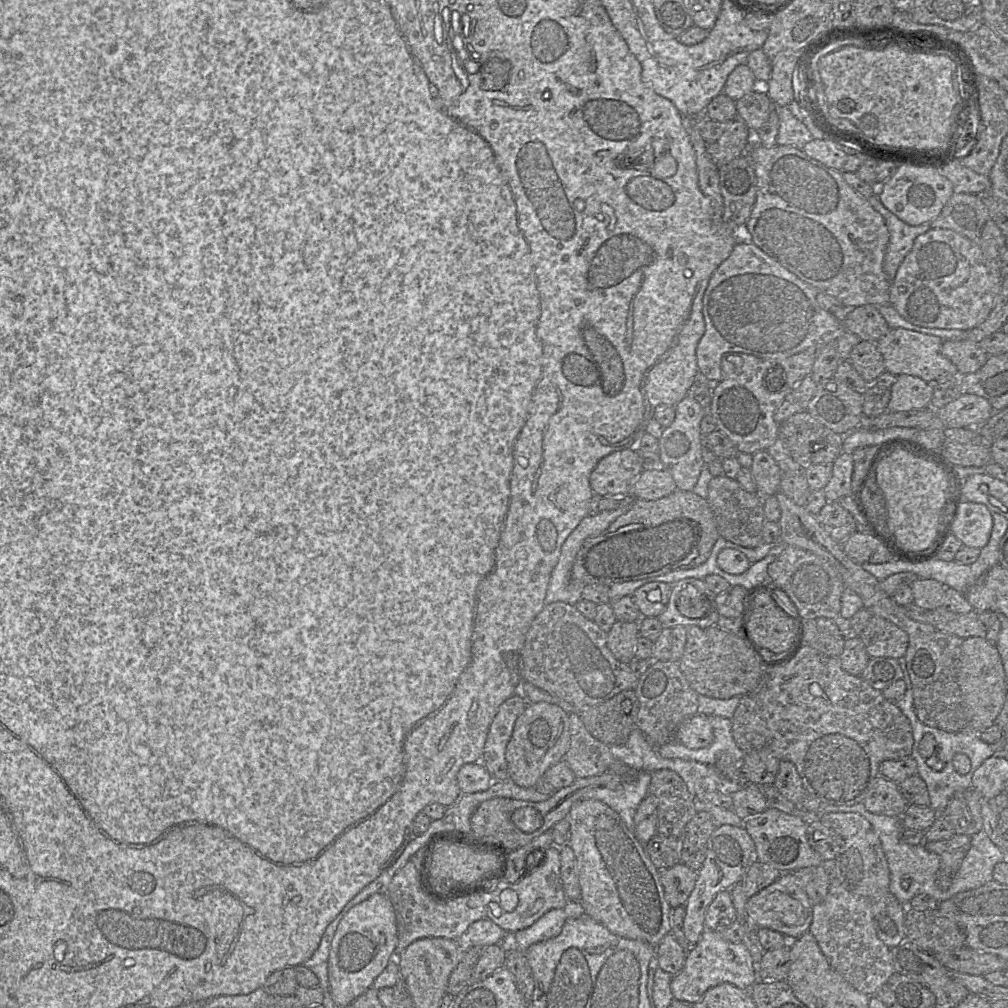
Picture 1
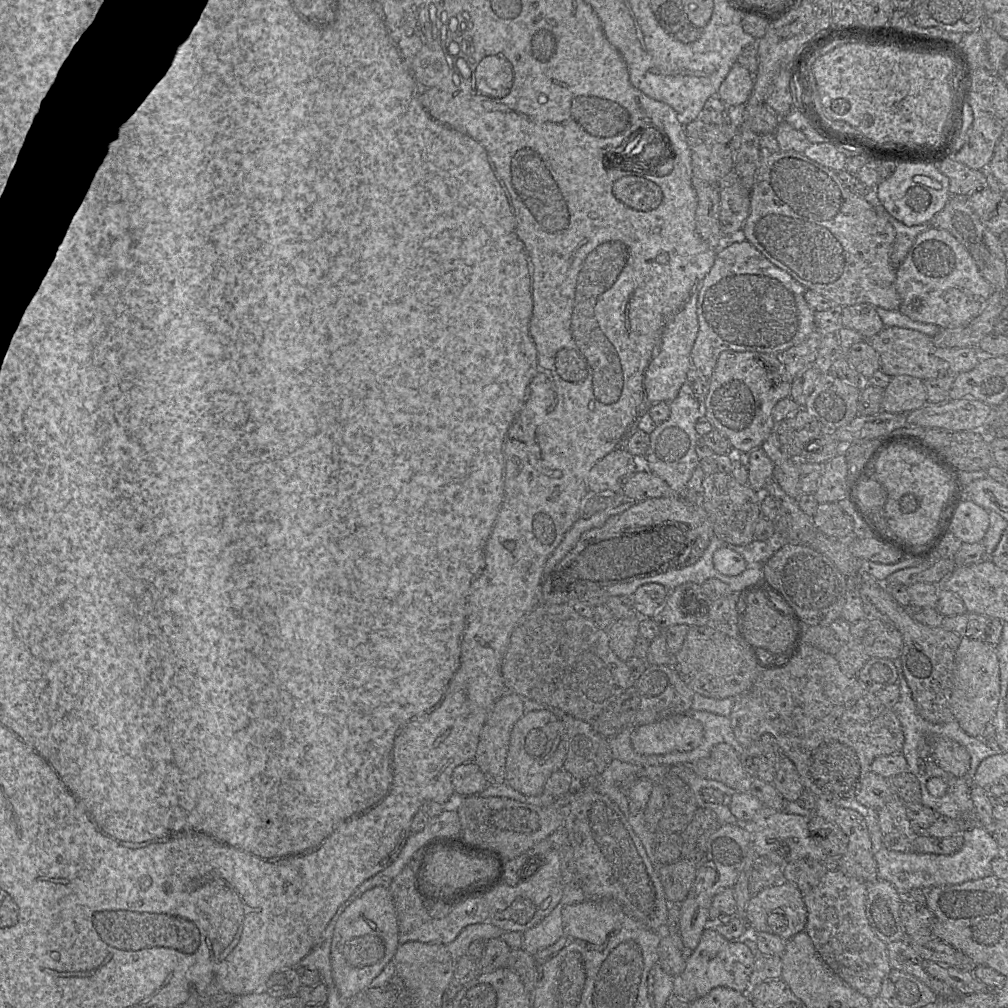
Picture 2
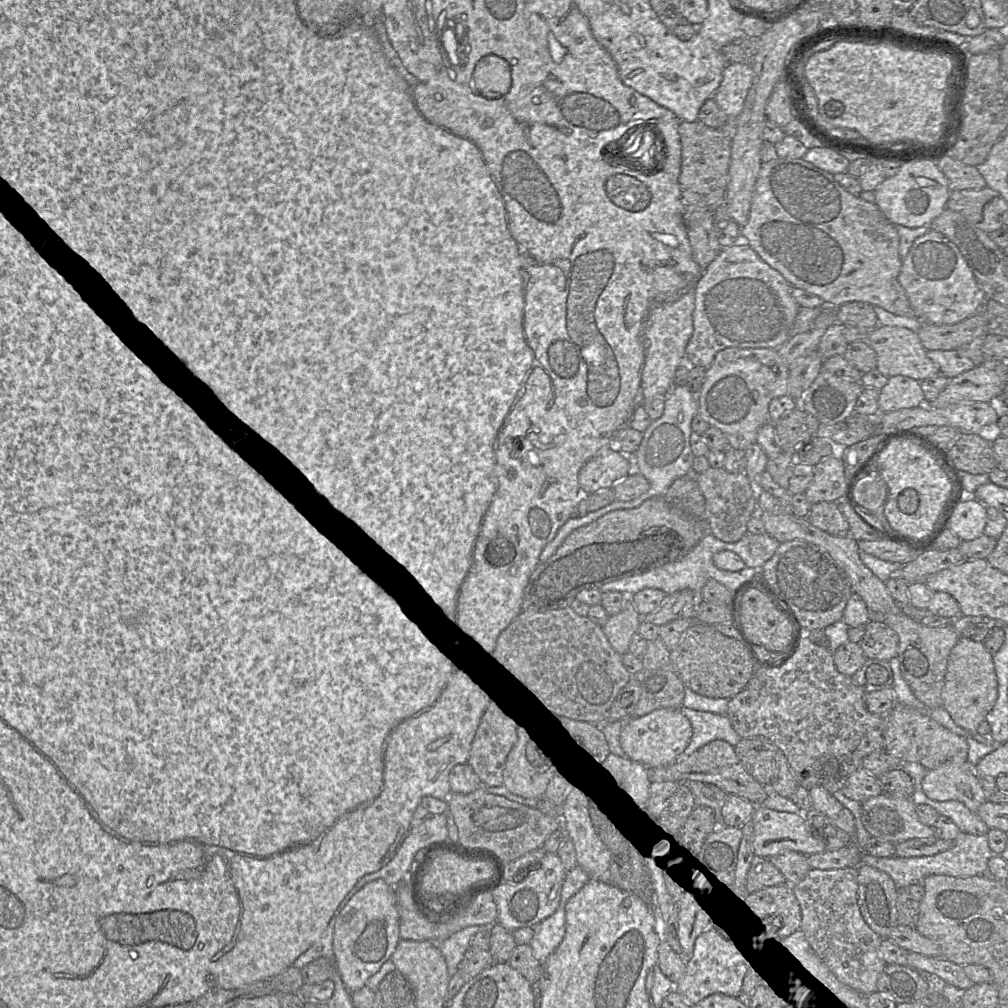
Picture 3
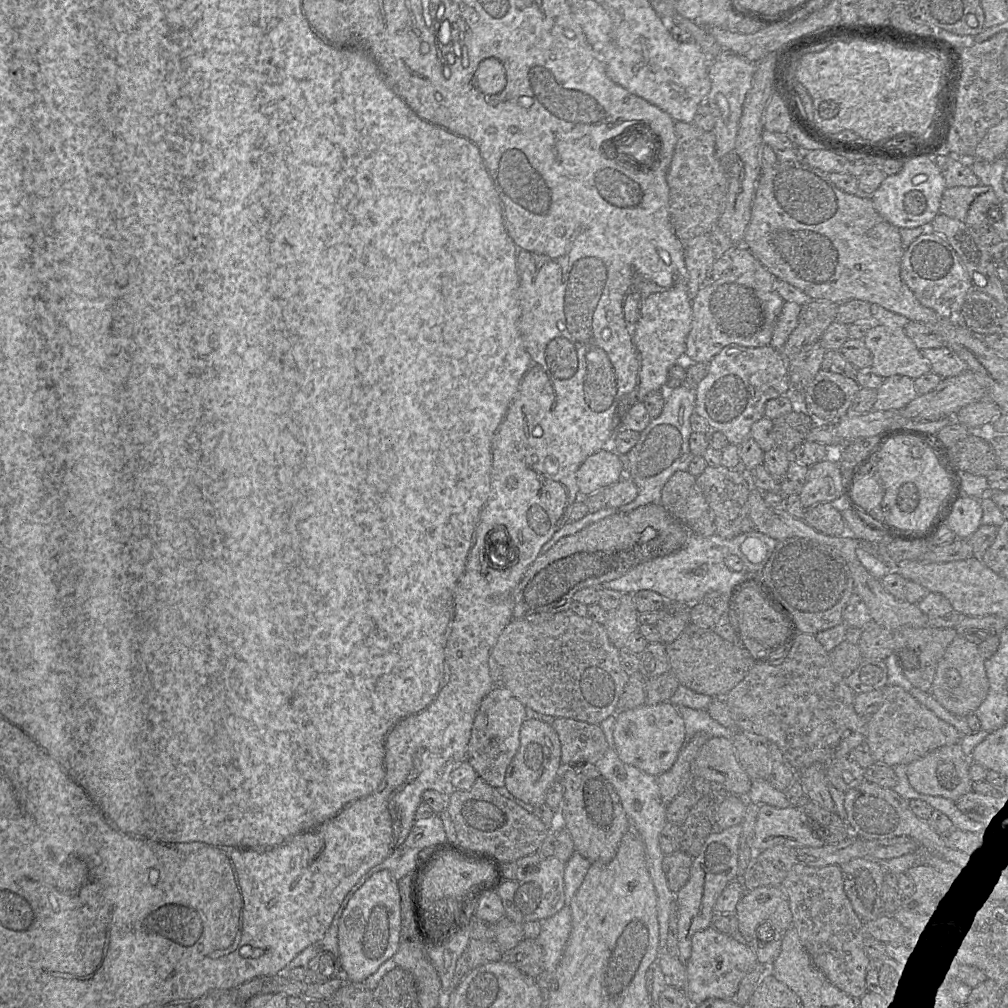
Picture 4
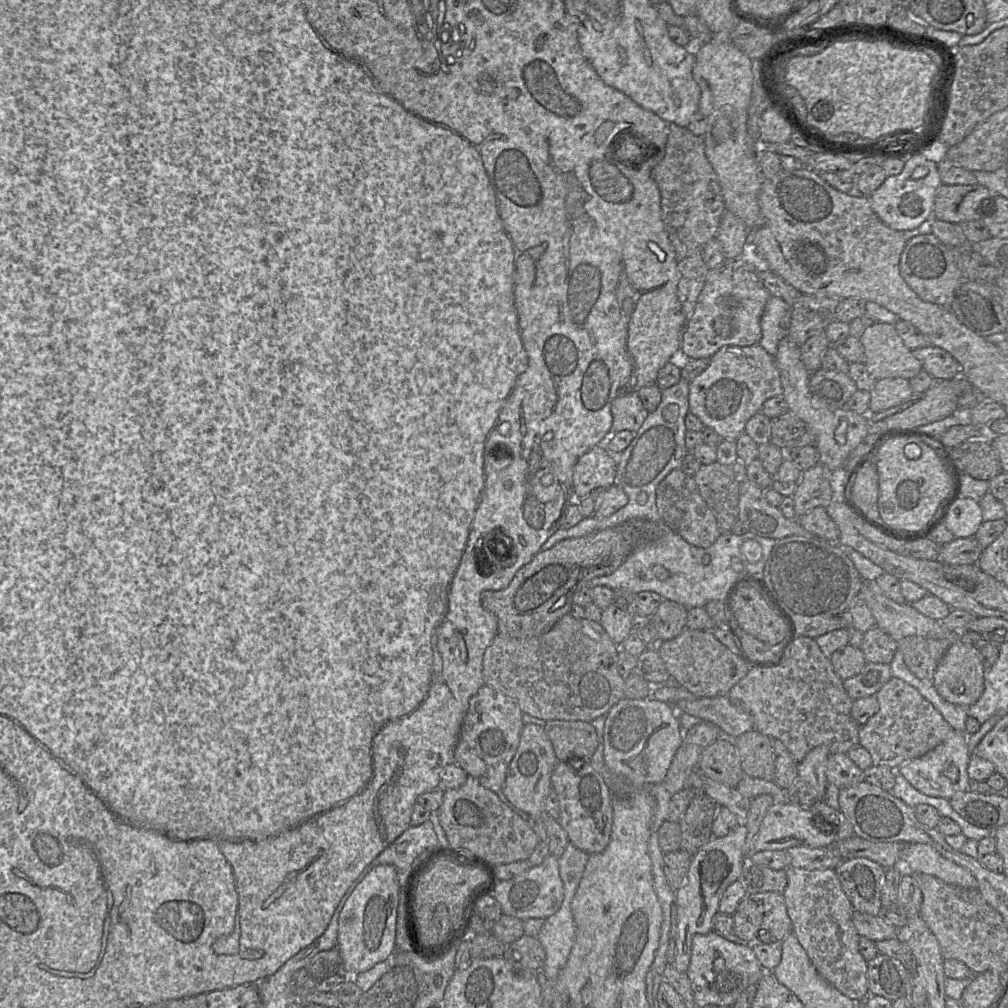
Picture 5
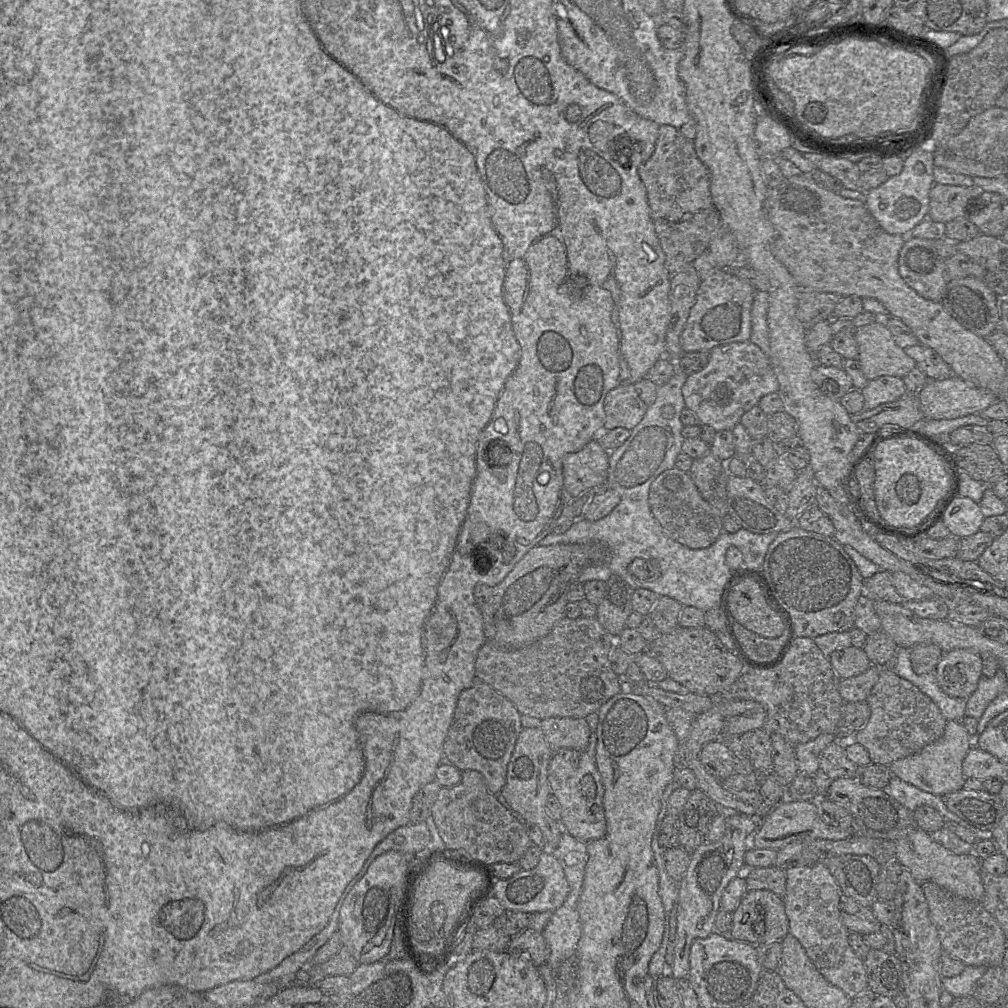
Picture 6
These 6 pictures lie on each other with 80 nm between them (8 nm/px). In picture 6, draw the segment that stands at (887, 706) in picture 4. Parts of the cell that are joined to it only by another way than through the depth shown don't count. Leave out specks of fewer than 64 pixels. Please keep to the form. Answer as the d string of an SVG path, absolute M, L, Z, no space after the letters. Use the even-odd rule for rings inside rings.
M882 668L877 683L866 699L871 713L861 729L852 735L852 740L868 752L871 763L888 766L892 762L919 752L939 739L946 720L935 703L910 681L899 677L889 668Z

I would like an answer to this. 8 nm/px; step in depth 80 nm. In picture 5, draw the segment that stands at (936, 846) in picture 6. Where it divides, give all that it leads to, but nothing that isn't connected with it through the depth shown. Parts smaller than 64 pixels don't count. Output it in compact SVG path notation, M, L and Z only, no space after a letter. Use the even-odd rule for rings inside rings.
M906 843L901 855L905 871L933 875L945 883L978 889L974 875L966 868L944 858L936 849L923 843Z

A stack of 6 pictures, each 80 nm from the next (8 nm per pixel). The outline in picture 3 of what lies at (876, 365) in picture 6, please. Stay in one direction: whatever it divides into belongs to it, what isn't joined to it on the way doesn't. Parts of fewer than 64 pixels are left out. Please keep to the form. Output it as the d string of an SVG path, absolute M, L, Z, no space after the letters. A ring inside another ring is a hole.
M878 325L870 331L867 342L877 355L876 369L888 378L903 375L922 381L940 374L939 367L927 357L927 350L923 347L917 333L910 329Z

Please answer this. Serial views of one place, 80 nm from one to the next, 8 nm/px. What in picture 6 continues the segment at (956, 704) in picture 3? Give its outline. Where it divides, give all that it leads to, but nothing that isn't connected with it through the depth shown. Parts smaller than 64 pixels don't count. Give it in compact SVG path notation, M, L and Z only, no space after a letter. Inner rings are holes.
M966 649L944 653L935 668L941 690L956 698L969 698L977 689L981 676L981 656Z

